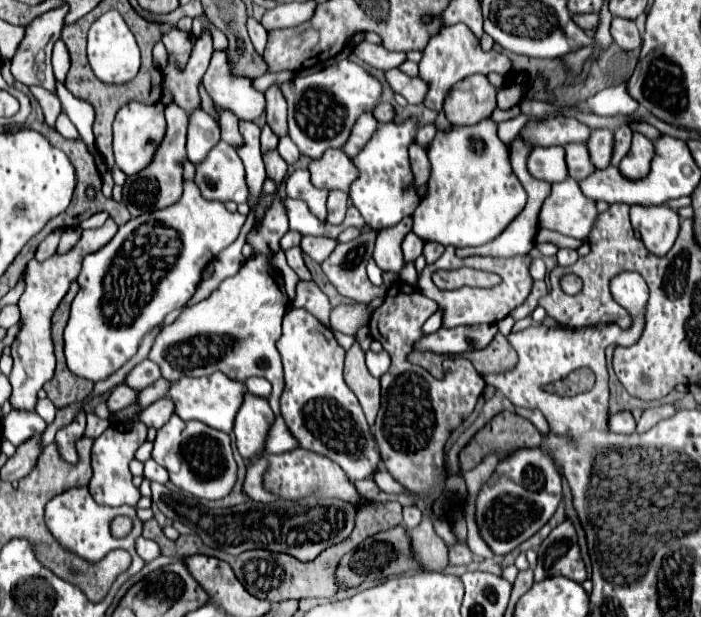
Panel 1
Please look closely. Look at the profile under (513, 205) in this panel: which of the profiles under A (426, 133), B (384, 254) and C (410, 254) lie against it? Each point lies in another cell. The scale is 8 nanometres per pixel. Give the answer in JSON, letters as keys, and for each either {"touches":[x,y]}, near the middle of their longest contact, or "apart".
{"A":{"touches":[433,139]},"B":{"touches":[412,223]},"C":{"touches":[418,236]}}

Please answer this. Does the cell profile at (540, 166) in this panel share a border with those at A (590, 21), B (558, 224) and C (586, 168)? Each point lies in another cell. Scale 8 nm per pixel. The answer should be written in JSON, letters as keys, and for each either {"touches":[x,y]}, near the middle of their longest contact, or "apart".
{"A":"apart","B":{"touches":[559,181]},"C":{"touches":[565,161]}}

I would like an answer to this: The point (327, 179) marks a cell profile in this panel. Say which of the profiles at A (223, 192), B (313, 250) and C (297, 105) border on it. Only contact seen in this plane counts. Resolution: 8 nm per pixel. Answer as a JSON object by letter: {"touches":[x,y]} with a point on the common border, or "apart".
{"A":"apart","B":"apart","C":{"touches":[325,151]}}

